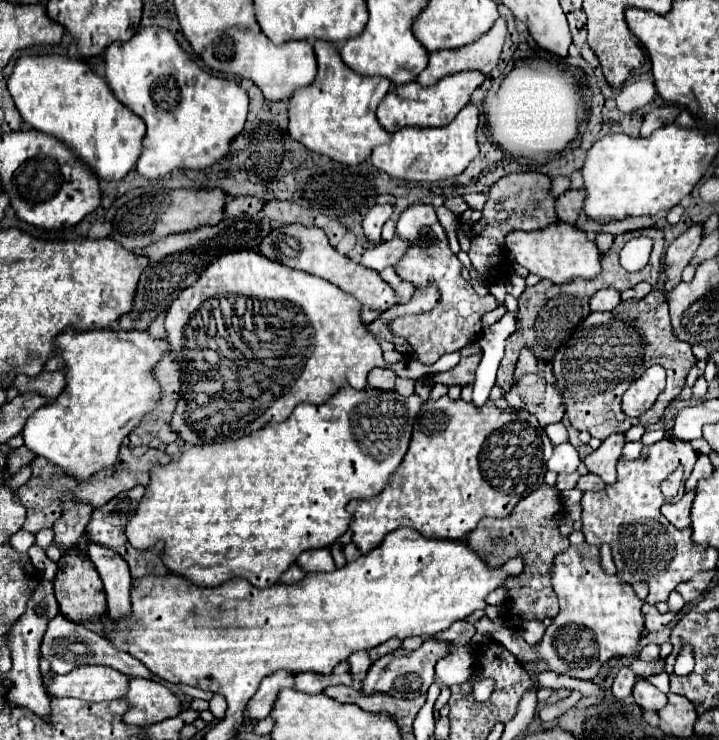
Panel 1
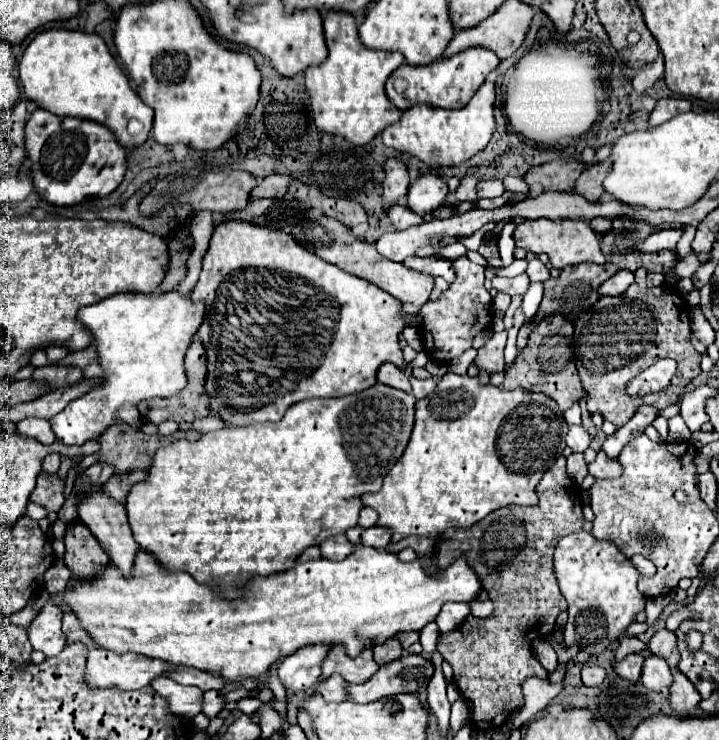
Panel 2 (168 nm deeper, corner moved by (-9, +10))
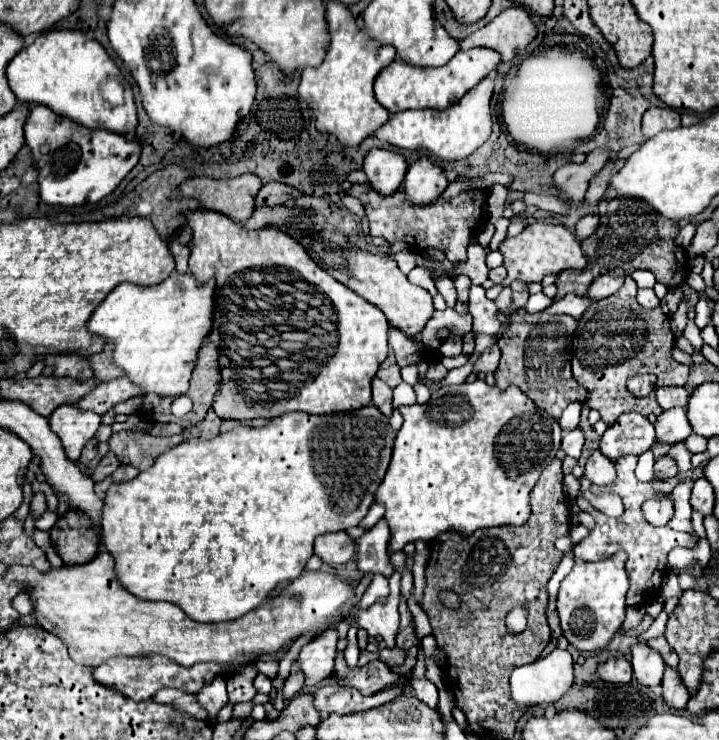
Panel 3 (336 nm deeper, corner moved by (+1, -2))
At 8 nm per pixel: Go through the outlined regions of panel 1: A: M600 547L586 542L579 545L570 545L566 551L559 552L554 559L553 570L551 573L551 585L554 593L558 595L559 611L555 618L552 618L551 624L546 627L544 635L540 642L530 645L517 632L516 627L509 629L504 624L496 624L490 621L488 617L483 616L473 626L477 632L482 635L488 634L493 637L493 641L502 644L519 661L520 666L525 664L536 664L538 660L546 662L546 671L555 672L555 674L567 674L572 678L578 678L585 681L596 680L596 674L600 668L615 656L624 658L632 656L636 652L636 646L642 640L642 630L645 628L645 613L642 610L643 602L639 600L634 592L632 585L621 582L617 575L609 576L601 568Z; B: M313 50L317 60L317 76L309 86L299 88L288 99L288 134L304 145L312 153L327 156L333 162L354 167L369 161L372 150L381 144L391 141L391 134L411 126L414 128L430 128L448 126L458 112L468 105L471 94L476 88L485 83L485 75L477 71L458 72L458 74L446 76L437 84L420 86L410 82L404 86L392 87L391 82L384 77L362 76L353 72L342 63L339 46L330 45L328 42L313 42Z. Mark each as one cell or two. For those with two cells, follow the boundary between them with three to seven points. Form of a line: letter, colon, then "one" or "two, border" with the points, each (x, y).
A: one
B: two, border (392, 87), (379, 102), (375, 112), (377, 121), (390, 135)

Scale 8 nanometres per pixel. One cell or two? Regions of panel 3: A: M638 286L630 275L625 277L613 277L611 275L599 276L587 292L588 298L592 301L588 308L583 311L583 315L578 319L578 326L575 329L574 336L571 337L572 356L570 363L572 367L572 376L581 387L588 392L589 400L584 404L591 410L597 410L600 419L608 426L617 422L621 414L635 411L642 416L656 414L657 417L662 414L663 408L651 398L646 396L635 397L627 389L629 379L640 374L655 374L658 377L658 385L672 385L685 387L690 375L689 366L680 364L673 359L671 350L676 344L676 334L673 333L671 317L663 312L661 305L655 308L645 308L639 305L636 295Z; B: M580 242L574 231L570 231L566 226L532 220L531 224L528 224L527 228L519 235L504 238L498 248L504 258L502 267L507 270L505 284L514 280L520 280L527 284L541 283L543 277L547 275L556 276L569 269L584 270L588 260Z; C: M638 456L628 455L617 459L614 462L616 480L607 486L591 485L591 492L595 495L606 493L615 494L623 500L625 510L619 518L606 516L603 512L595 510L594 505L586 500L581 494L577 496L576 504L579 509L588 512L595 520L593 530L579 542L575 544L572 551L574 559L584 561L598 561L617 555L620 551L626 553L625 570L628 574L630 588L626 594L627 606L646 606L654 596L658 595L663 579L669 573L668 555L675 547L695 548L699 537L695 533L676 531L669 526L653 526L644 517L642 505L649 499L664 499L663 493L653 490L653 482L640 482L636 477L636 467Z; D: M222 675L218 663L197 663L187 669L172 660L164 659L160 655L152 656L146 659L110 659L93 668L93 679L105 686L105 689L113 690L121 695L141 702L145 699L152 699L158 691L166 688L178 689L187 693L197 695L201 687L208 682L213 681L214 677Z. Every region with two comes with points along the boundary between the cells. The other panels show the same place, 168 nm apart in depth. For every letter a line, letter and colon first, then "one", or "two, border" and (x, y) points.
A: two, border (624, 277), (622, 286), (617, 291), (592, 302)
B: one
C: one
D: one

